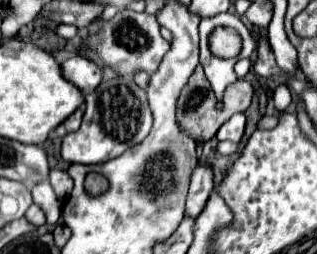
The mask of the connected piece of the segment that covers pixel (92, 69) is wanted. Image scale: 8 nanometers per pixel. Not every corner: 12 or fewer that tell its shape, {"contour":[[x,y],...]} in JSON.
{"contour":[[75,55],[61,63],[63,77],[81,93],[101,83],[101,67]]}

